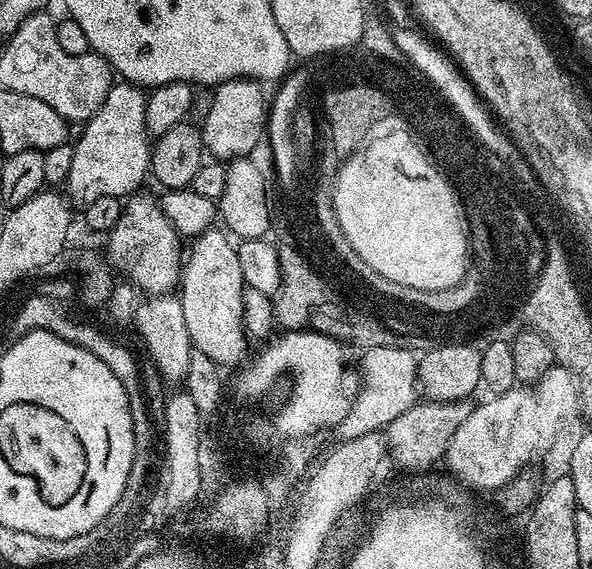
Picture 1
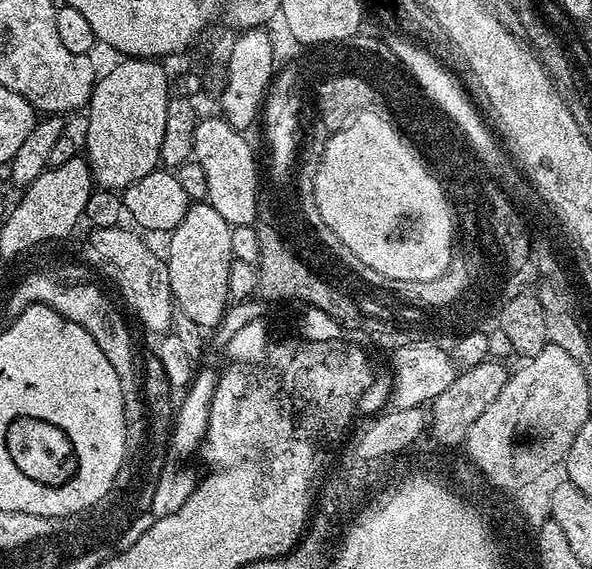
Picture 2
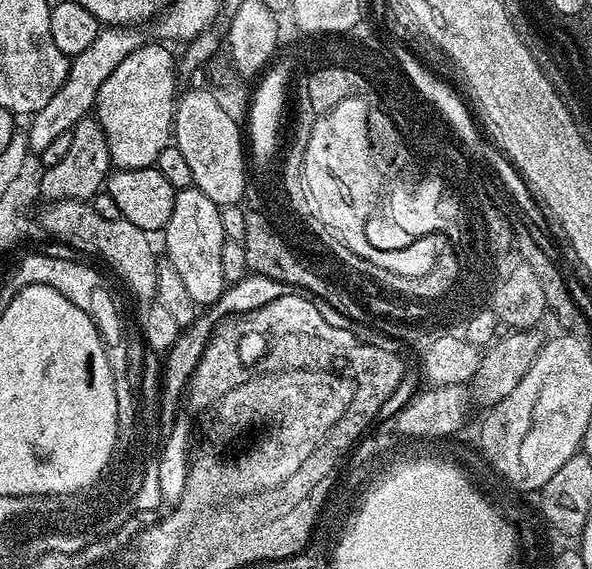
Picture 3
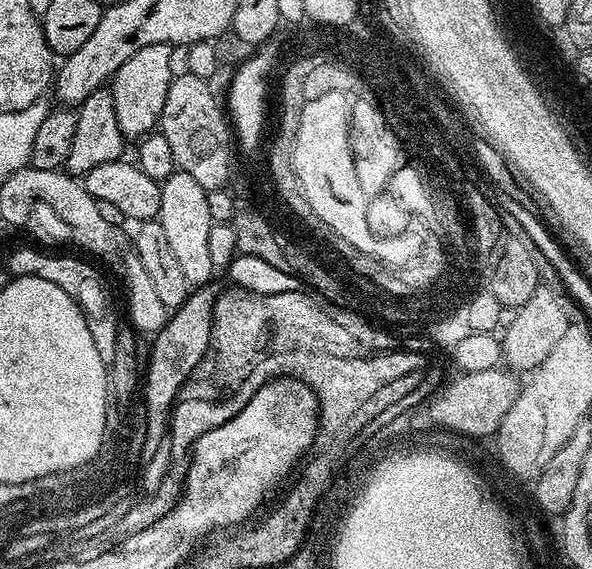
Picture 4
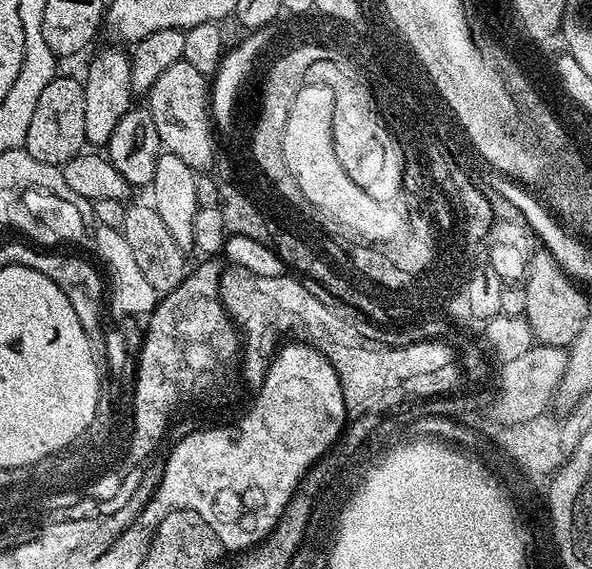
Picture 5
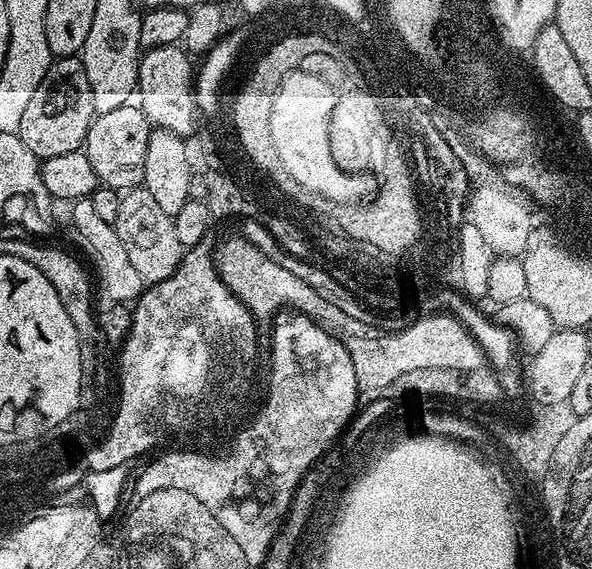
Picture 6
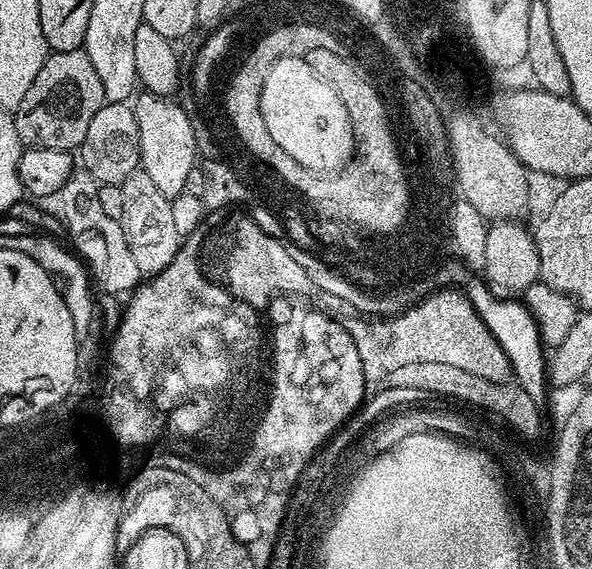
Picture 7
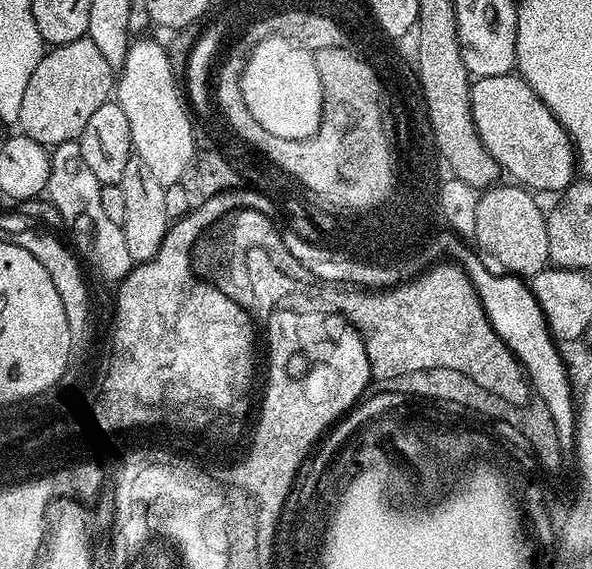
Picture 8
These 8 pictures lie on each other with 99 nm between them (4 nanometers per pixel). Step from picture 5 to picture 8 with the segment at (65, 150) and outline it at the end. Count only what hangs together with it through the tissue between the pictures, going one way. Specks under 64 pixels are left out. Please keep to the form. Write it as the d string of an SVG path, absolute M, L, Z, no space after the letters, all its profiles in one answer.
M86 35L74 42L49 47L38 62L34 74L30 74L30 82L22 97L22 110L18 110L19 131L34 142L45 146L79 140L82 130L86 130L86 122L94 115L94 110L98 110L98 106L109 103L113 92L114 69L110 66L110 62L106 62L106 57L90 37Z

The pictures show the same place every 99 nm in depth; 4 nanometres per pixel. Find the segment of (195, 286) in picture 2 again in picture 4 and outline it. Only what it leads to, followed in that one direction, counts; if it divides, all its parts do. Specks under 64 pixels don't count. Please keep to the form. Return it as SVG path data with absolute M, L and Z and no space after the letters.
M177 170L160 184L160 193L162 206L158 219L178 263L186 273L189 285L203 286L209 283L214 275L210 262L210 230L213 221L207 202L207 191L190 174Z

